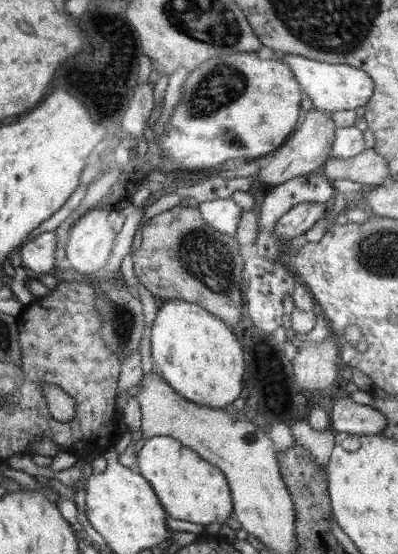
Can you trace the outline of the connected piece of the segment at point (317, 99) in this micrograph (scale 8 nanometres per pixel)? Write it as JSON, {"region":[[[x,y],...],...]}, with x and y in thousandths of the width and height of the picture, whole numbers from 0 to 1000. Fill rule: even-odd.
{"region":[[[714,97],[706,112],[724,116],[759,164],[766,164],[784,181],[786,193],[809,202],[834,204],[915,193],[940,164],[942,150],[917,128],[864,114],[839,117],[739,97]]]}

